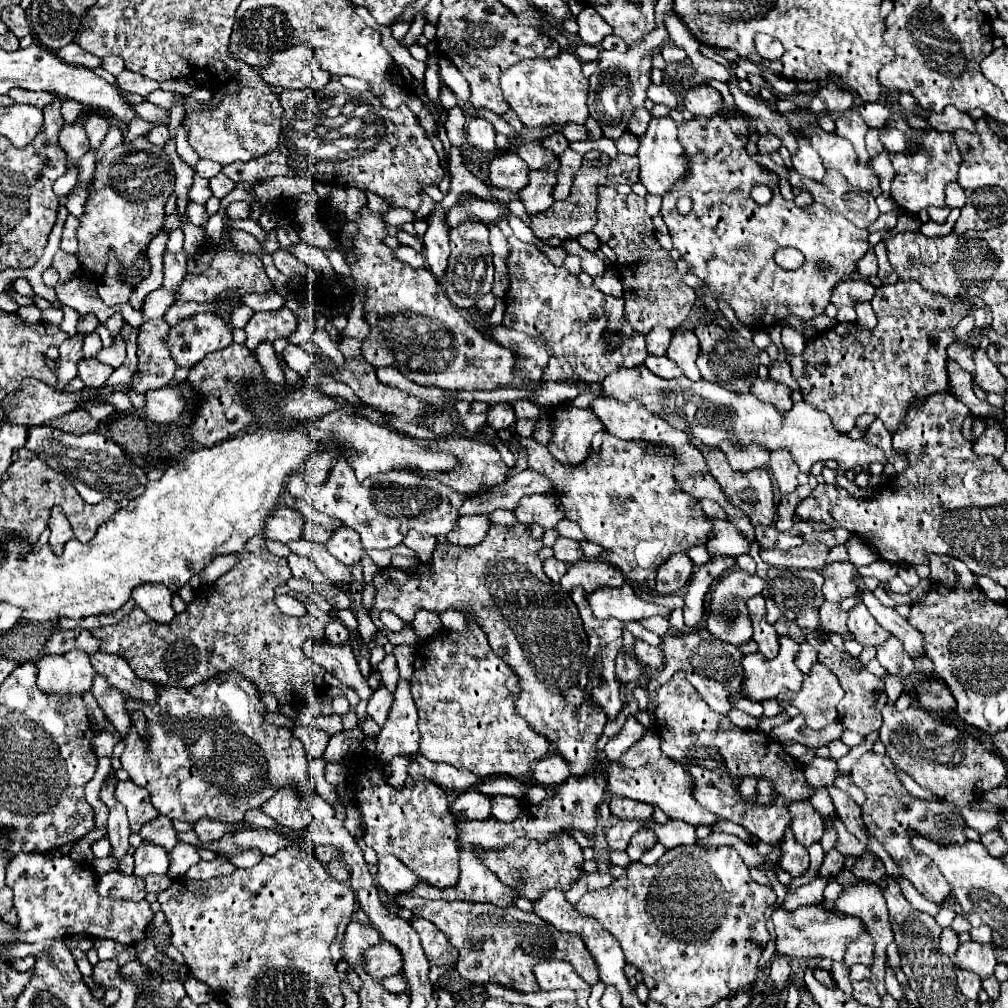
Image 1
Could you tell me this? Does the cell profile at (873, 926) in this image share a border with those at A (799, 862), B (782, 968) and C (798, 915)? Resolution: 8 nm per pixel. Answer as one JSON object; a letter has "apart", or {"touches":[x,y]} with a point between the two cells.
{"A":"apart","B":"apart","C":{"touches":[852,914]}}

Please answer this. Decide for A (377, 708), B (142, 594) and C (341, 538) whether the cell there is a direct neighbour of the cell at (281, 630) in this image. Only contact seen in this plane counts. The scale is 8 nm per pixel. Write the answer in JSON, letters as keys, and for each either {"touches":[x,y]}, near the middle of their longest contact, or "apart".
{"A":"apart","B":{"touches":[151,618]},"C":"apart"}

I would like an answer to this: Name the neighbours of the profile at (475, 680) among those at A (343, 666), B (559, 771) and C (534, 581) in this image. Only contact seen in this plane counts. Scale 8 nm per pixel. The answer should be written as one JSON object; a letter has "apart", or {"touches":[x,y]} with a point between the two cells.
{"A":"apart","B":{"touches":[537,761]},"C":{"touches":[518,685]}}

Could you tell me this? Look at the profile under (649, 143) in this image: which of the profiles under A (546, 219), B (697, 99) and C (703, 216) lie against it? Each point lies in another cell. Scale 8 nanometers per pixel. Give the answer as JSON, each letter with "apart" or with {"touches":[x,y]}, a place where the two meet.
{"A":{"touches":[638,167]},"B":"apart","C":{"touches":[688,158]}}

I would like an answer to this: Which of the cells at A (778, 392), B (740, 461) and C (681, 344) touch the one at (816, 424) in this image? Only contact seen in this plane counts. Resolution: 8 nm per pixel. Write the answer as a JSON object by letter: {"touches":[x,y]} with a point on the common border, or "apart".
{"A":{"touches":[771,403]},"B":{"touches":[745,445]},"C":{"touches":[690,379]}}

